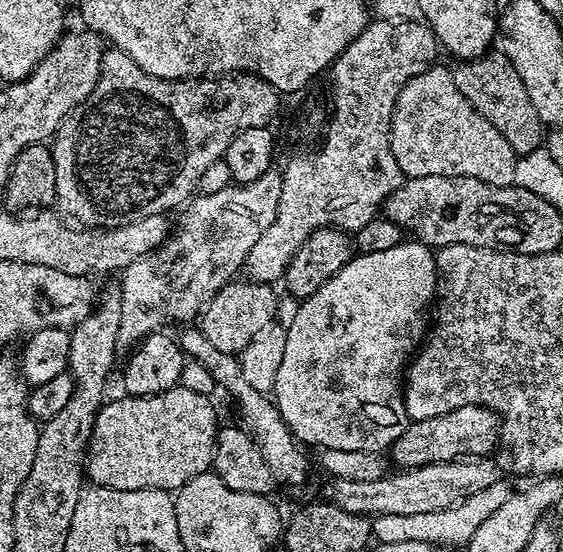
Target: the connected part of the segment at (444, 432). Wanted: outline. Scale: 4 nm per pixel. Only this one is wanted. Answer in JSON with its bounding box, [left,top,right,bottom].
[389,405,499,469]

